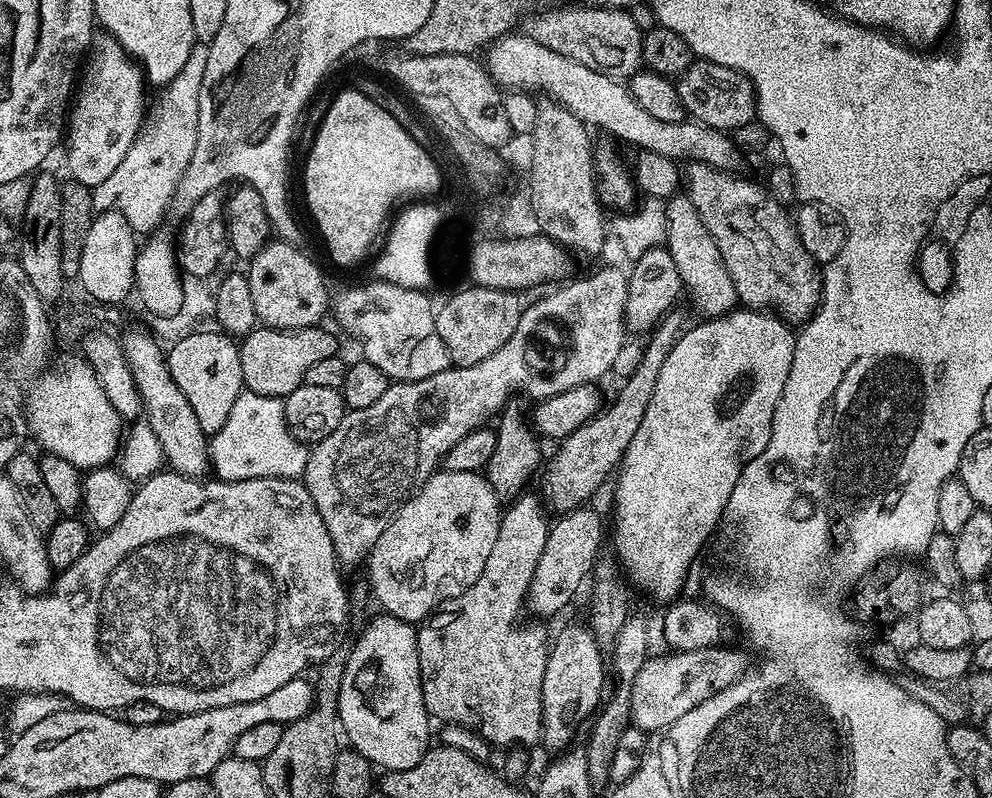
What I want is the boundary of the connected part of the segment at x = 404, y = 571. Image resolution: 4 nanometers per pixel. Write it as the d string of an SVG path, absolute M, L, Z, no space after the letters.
M443 470L433 472L431 478L422 487L416 489L403 506L396 509L394 515L388 521L386 530L378 538L378 542L368 554L366 561L368 580L372 583L372 592L376 595L377 602L384 607L381 609L387 615L399 620L422 622L427 616L431 616L445 600L450 600L452 597L460 595L461 592L466 591L474 582L478 582L478 578L482 574L482 566L486 566L486 558L490 558L490 550L498 539L498 526L500 525L501 515L502 501L494 494L487 475L479 472L445 472Z

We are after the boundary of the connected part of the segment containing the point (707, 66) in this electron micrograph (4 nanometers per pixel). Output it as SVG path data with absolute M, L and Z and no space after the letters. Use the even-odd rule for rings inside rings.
M696 58L675 81L675 85L684 103L685 113L710 128L731 130L746 126L746 122L756 116L756 94L752 91L752 84L743 72L737 72L734 68Z

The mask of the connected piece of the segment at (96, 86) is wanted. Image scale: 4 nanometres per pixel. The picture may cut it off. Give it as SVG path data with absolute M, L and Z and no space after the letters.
M97 35L94 47L83 65L78 91L66 120L68 172L75 183L90 189L96 188L106 182L122 158L126 158L126 150L130 150L140 135L146 118L144 88L146 77L139 63L129 56L128 51L113 36Z

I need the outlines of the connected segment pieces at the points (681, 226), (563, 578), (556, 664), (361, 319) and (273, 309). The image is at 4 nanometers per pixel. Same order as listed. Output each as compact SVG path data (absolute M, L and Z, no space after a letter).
M673 194L666 201L665 241L670 258L674 258L674 266L678 266L683 291L701 312L701 317L724 316L737 307L734 282L722 262L718 242L714 242L710 230L706 230L702 218L698 218L698 210L687 194Z
M581 506L572 512L563 513L560 520L548 529L546 546L542 546L542 558L534 566L534 578L528 587L526 601L533 617L552 616L560 612L576 596L576 591L591 577L596 558L602 549L600 539L606 536L606 528L600 525L600 516L592 506Z
M568 624L560 633L555 633L548 649L548 661L546 662L546 675L542 677L542 733L543 747L554 748L553 750L563 750L577 739L576 727L580 720L584 720L593 715L602 704L602 697L605 695L604 688L604 668L606 672L606 656L595 641L594 634L589 625Z
M377 278L372 282L348 288L334 300L336 320L360 343L359 355L378 366L392 382L430 378L430 374L450 367L446 346L438 338L434 303L427 296L429 293L404 289Z
M273 239L250 261L246 268L250 299L254 302L257 321L269 328L315 328L324 311L329 311L330 296L320 268L303 252L303 247Z

